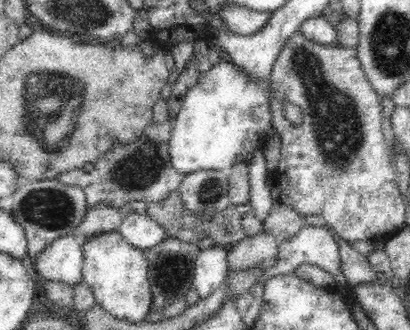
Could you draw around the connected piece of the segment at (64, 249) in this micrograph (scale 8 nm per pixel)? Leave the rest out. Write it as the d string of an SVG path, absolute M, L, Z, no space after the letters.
M65 235L53 239L36 256L36 277L73 286L82 281L85 238Z

